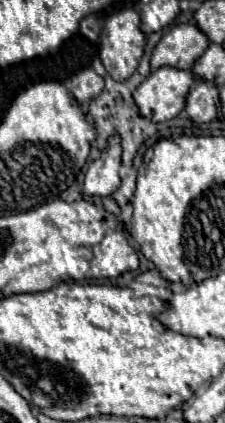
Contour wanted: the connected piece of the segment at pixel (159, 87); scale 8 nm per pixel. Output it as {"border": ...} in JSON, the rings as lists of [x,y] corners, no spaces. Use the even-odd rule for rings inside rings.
{"border":[[[160,67],[146,77],[144,85],[140,85],[132,97],[136,97],[136,105],[140,105],[144,117],[152,117],[156,123],[168,121],[186,107],[186,97],[194,79],[190,69]]]}

